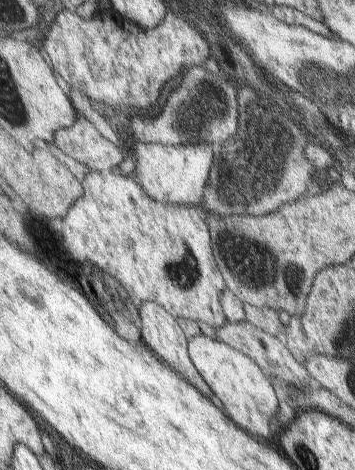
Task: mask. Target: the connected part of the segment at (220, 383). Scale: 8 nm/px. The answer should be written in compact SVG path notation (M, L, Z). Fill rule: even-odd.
M203 334L190 339L189 352L196 369L224 404L226 415L232 415L232 419L236 419L244 431L260 437L270 437L270 423L276 423L274 415L278 413L277 389L272 387L270 379L264 375L265 371L260 369L260 364L254 363L251 357L235 347Z

